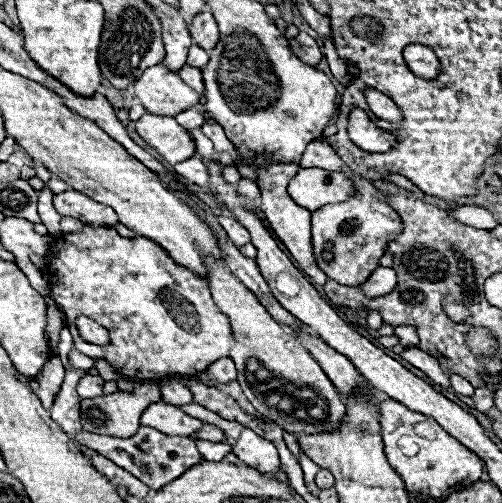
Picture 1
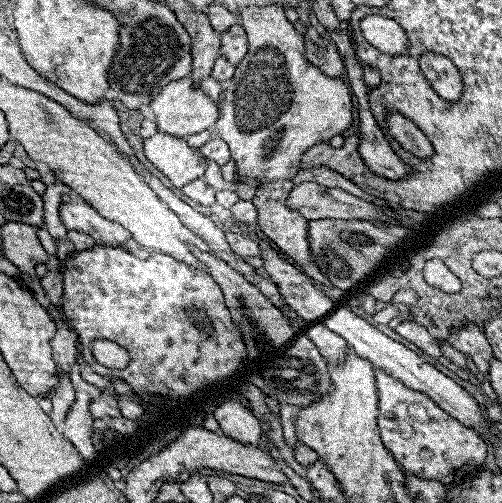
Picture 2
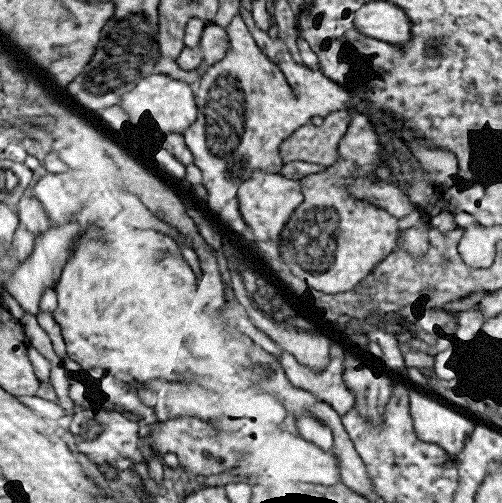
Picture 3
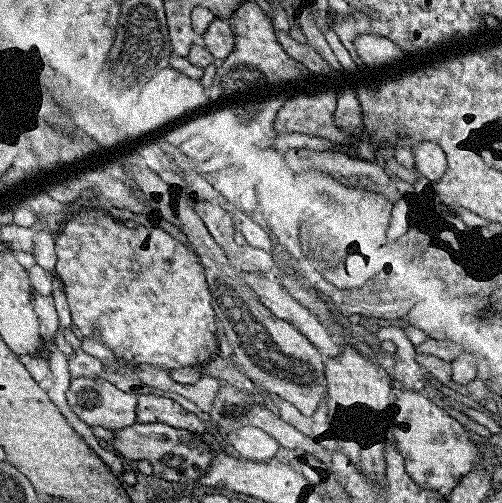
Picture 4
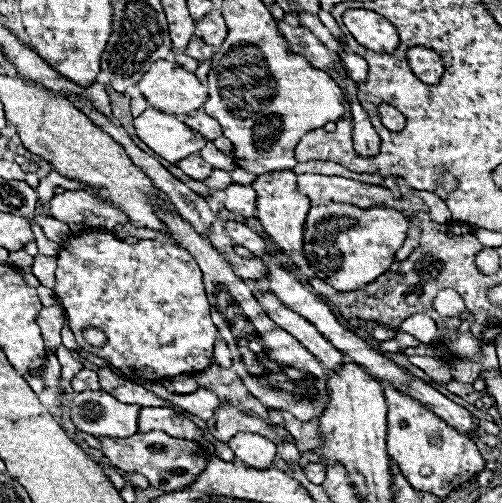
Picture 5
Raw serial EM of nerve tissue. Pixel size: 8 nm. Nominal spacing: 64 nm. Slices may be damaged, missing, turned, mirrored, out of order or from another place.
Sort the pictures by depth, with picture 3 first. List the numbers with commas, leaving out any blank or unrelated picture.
3, 4, 5, 2, 1

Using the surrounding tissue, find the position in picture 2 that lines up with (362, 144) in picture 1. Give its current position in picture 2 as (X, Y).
(374, 164)

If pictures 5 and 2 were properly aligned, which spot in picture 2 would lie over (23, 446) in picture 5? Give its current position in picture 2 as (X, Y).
(35, 465)

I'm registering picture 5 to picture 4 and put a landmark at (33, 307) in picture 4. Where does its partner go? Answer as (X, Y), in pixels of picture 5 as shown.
(35, 324)

